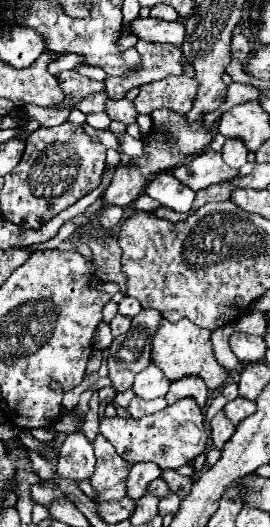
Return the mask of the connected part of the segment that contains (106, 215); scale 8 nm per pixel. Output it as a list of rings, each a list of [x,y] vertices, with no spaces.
[[[109,205],[107,209],[103,209],[103,211],[99,213],[99,225],[105,227],[105,229],[113,229],[113,227],[119,225],[121,217],[123,217],[123,209]]]

